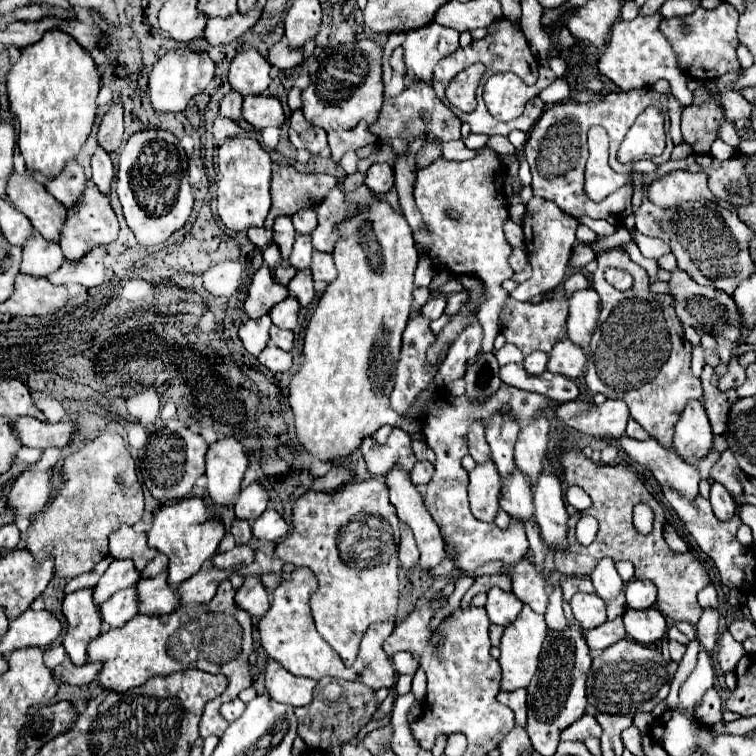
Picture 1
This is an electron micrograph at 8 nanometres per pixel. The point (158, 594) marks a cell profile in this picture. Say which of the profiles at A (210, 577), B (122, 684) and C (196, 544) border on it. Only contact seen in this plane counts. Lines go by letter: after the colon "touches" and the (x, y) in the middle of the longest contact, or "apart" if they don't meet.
A: touches (178, 596)
B: touches (158, 615)
C: touches (168, 581)

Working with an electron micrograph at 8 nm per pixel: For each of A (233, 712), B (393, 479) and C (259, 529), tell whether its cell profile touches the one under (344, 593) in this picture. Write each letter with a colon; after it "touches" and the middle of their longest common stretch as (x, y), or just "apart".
A: apart
B: touches (389, 500)
C: touches (282, 538)

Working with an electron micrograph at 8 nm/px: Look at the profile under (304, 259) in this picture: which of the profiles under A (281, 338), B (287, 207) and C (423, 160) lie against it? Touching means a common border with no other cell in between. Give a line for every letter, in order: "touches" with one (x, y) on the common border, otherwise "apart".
A: apart
B: apart
C: apart

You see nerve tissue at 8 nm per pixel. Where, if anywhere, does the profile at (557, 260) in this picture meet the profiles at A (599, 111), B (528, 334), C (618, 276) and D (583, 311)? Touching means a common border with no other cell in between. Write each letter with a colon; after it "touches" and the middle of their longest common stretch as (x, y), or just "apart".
A: touches (557, 206)
B: touches (518, 300)
C: apart
D: apart

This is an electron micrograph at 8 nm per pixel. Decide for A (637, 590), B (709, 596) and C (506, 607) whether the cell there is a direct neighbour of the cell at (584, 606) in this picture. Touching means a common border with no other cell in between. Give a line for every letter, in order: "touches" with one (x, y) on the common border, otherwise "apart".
A: apart
B: apart
C: apart

